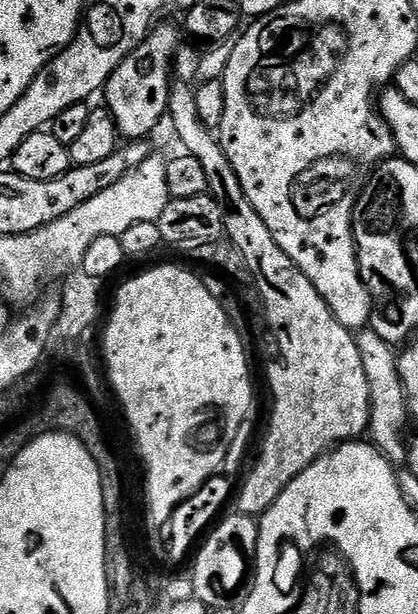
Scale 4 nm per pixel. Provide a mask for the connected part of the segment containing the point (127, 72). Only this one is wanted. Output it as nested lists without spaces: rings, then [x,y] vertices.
[[[153,25],[148,32],[148,39],[138,47],[110,76],[107,86],[102,91],[106,109],[114,116],[116,127],[124,140],[144,140],[148,133],[161,121],[165,121],[168,113],[168,101],[174,85],[172,78],[172,57],[180,46],[181,31],[172,26]]]

